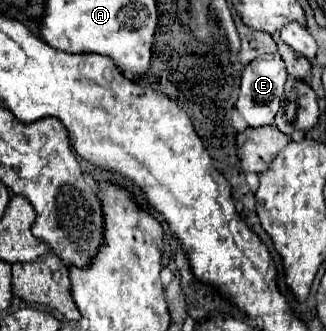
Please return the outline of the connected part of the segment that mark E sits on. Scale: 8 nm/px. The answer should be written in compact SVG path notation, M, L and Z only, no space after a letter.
M262 54L254 62L250 62L242 74L242 86L240 86L240 96L236 102L236 108L244 116L244 120L250 126L264 126L272 124L280 102L284 98L284 84L286 84L286 64L280 54Z

